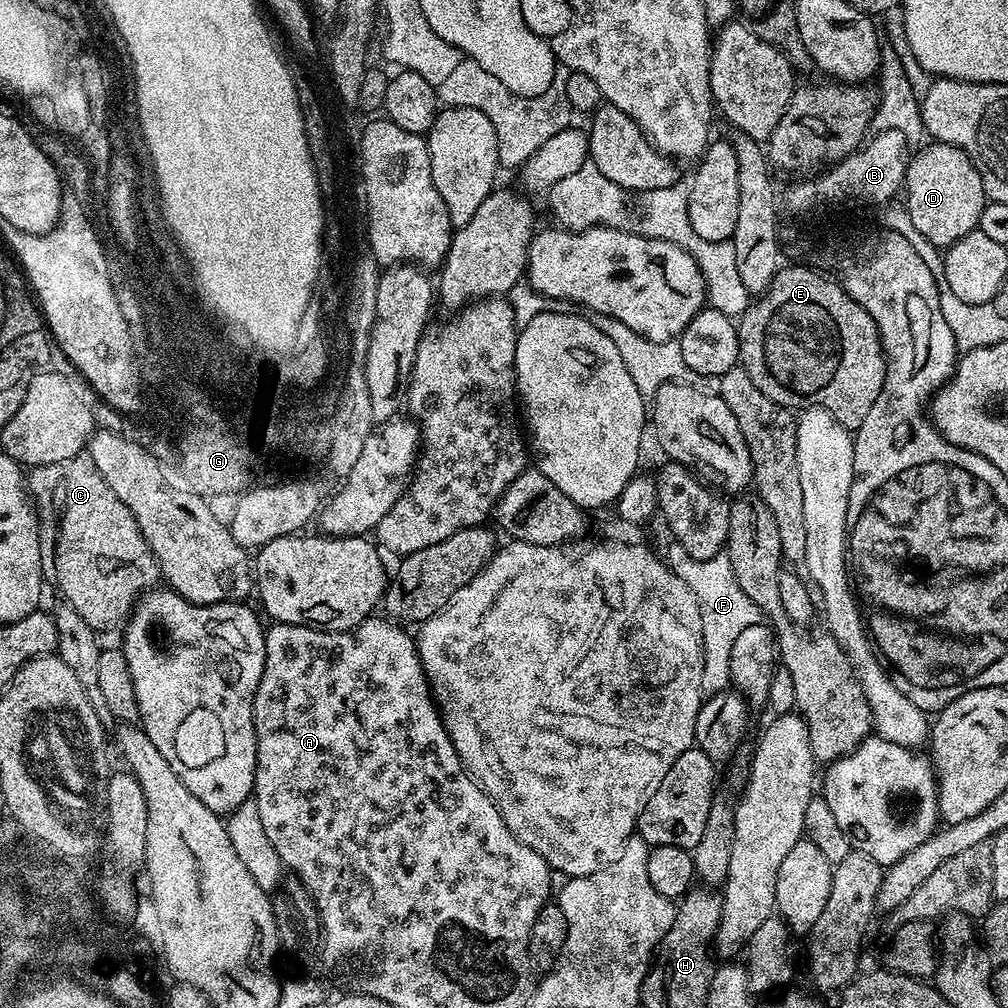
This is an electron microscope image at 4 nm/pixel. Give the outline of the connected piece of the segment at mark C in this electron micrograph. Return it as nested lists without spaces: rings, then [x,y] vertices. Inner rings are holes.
[[[86,454],[66,458],[66,462],[35,465],[27,473],[26,487],[40,518],[40,550],[50,557],[51,571],[52,568],[56,571],[56,584],[64,595],[61,596],[63,603],[78,610],[82,622],[98,634],[111,628],[119,629],[131,617],[141,595],[153,591],[162,580],[160,563],[154,558],[134,514],[130,514],[126,502],[110,490],[106,478],[98,474],[94,458]]]

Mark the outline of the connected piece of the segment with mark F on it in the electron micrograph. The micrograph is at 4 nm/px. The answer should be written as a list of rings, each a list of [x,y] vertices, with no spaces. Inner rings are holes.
[[[671,541],[669,545],[664,553],[668,567],[686,582],[698,600],[703,640],[703,672],[699,688],[701,695],[707,698],[729,687],[730,649],[743,630],[761,623],[762,613],[738,585],[727,553],[710,559],[696,559],[687,554],[681,543]]]

